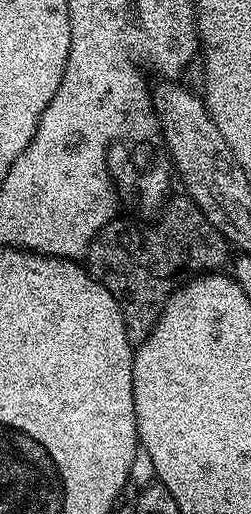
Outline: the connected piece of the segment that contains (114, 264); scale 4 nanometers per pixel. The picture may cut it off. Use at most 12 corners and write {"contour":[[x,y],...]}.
{"contour":[[186,195],[152,224],[116,218],[86,267],[146,333],[218,272],[227,239]]}

